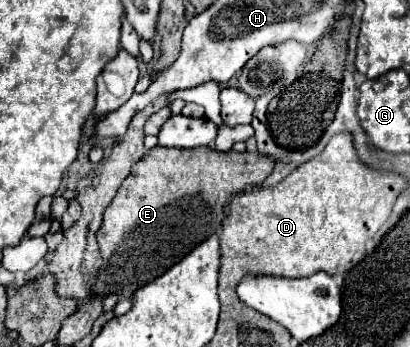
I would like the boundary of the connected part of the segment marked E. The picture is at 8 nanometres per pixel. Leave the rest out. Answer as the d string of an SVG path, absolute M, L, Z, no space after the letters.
M155 147L151 149L143 161L135 163L129 177L123 181L119 193L103 213L103 225L97 231L97 241L101 255L105 257L105 265L99 269L97 293L109 295L115 293L121 299L133 297L133 293L163 275L169 267L179 263L183 255L195 249L199 243L209 237L221 233L221 223L225 215L225 205L231 195L241 193L249 185L263 183L275 167L275 159L263 153L237 153L237 151L217 151L213 147L195 147L195 149L169 149Z

